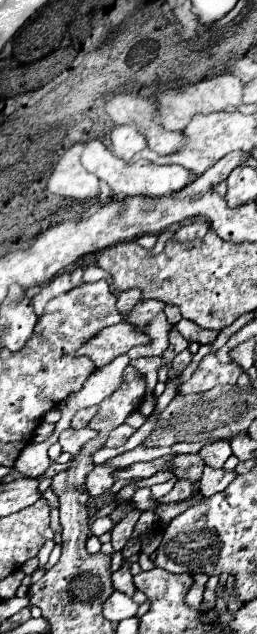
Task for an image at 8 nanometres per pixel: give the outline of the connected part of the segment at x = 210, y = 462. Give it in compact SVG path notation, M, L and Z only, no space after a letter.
M216 440L216 442L206 442L198 454L202 456L206 466L222 468L224 462L232 456L232 448L230 448L228 440Z

